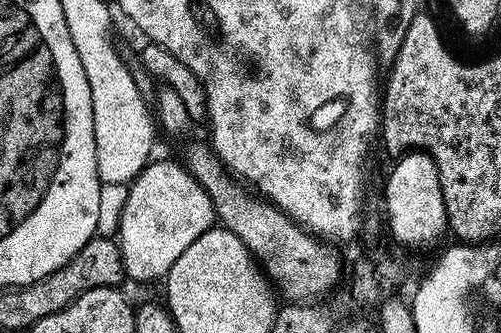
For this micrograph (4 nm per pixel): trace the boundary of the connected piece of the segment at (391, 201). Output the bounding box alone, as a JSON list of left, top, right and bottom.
[386,151,448,247]

